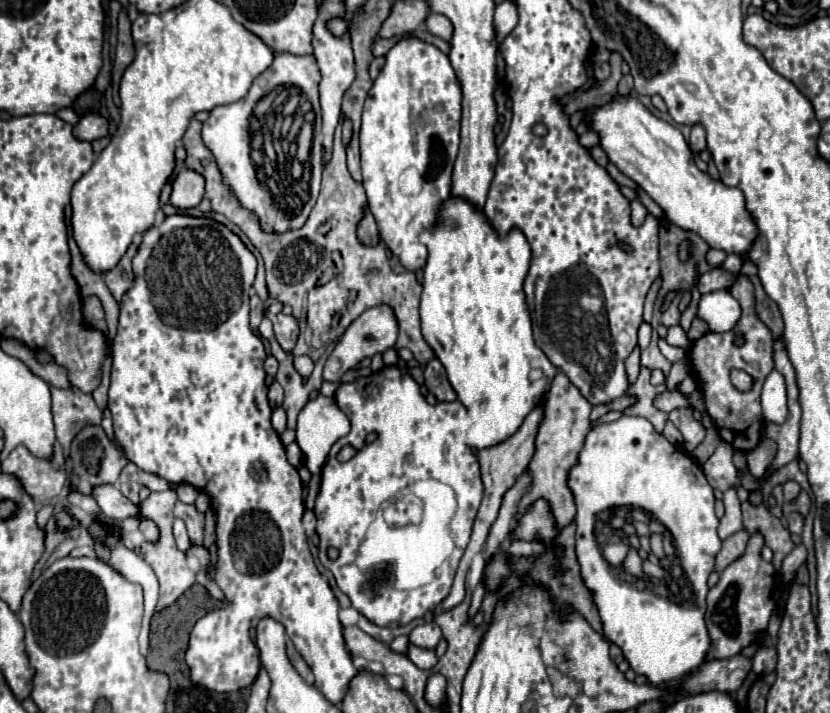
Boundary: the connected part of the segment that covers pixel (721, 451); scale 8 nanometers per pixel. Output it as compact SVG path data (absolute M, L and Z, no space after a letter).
M721 441L715 453L703 463L703 472L711 487L727 491L737 481L737 469L733 465L733 447L727 441Z

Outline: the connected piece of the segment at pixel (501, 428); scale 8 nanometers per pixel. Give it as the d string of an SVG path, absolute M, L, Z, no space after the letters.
M455 197L443 205L439 225L433 231L425 231L421 241L429 249L421 295L423 337L443 363L459 401L467 405L471 419L467 445L473 449L499 445L517 433L555 375L555 367L531 335L531 319L523 293L523 281L531 261L529 243L521 231L511 231L507 239L499 239L481 211Z

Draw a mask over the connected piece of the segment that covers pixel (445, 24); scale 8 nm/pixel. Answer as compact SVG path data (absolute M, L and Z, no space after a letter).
M429 13L427 19L425 19L425 25L427 25L427 31L443 41L449 41L451 39L451 33L453 33L453 27L451 27L451 21L443 15L437 15L437 13Z

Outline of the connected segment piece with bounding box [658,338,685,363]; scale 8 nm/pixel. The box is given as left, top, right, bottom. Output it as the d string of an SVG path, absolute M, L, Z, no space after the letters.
M659 338L658 346L662 354L672 363L685 357L682 348L669 345L663 338Z

